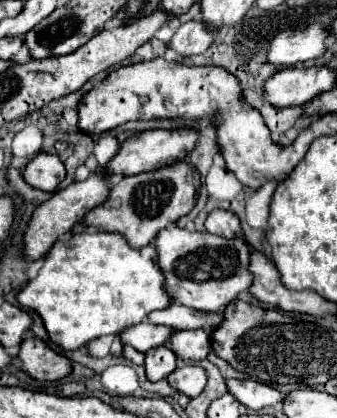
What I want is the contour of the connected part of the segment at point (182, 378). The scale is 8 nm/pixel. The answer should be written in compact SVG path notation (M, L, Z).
M184 366L184 368L176 368L166 378L166 382L180 394L186 394L188 398L196 398L206 386L206 372L200 366Z

